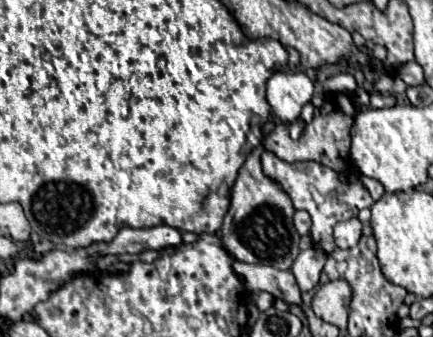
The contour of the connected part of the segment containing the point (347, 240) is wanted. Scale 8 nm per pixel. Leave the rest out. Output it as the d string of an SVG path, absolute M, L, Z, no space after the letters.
M358 219L342 221L334 227L334 243L340 249L350 249L360 241L362 235L362 223Z

